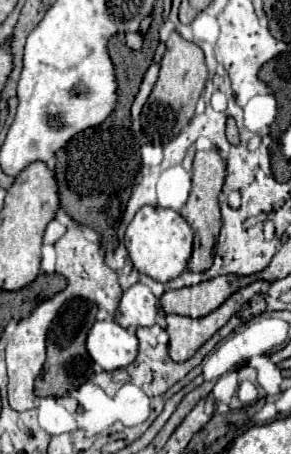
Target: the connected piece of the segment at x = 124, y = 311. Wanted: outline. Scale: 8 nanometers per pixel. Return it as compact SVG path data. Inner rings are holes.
M135 283L123 291L119 307L115 311L115 321L125 329L137 329L153 325L157 317L157 297L143 283Z

